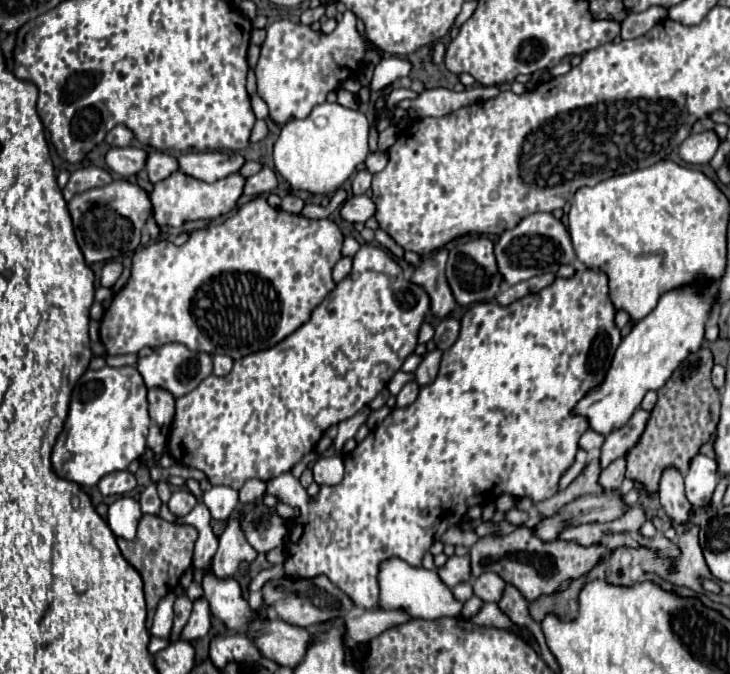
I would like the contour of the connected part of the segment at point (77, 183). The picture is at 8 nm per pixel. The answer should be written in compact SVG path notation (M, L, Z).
M82 167L70 175L68 185L64 187L64 199L72 199L76 193L84 193L94 187L108 185L112 175L100 167Z

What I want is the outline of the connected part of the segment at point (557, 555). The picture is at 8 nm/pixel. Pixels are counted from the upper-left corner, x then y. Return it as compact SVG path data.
M520 527L506 537L482 537L476 545L470 547L470 567L472 579L480 577L486 571L494 571L504 581L516 585L528 601L534 601L544 593L564 589L570 579L588 573L604 555L608 555L608 549L602 543L592 547L578 547L574 543L558 539L548 545L534 537L532 529Z

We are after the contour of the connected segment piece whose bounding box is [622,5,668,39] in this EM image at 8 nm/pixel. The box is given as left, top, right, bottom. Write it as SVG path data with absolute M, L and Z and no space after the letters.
M650 7L642 13L632 13L622 21L622 39L636 39L644 33L648 33L654 25L664 21L668 11L664 7Z

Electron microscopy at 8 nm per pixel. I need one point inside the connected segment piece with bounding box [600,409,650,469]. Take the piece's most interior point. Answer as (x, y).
(617, 444)

